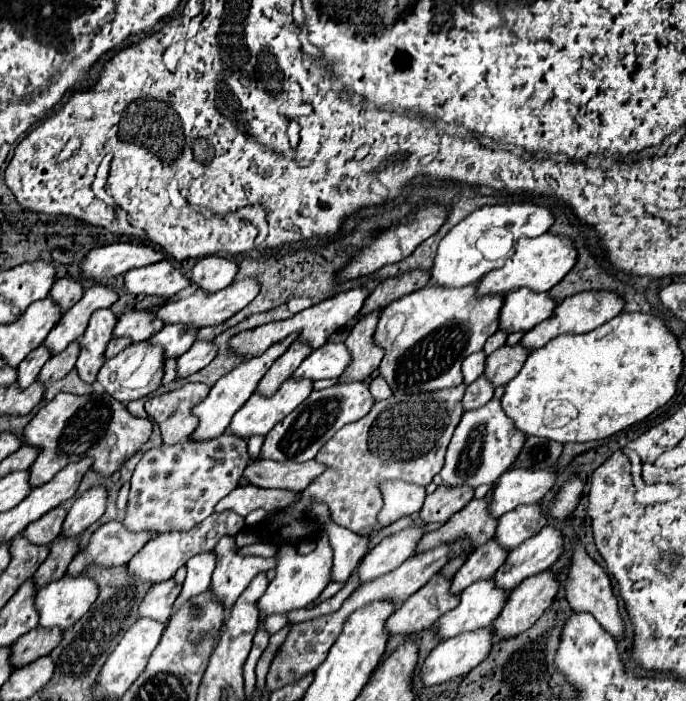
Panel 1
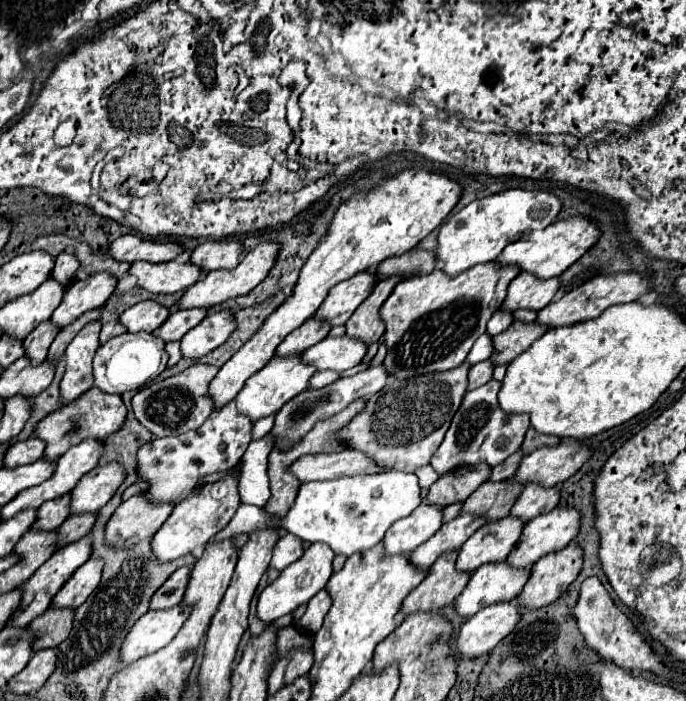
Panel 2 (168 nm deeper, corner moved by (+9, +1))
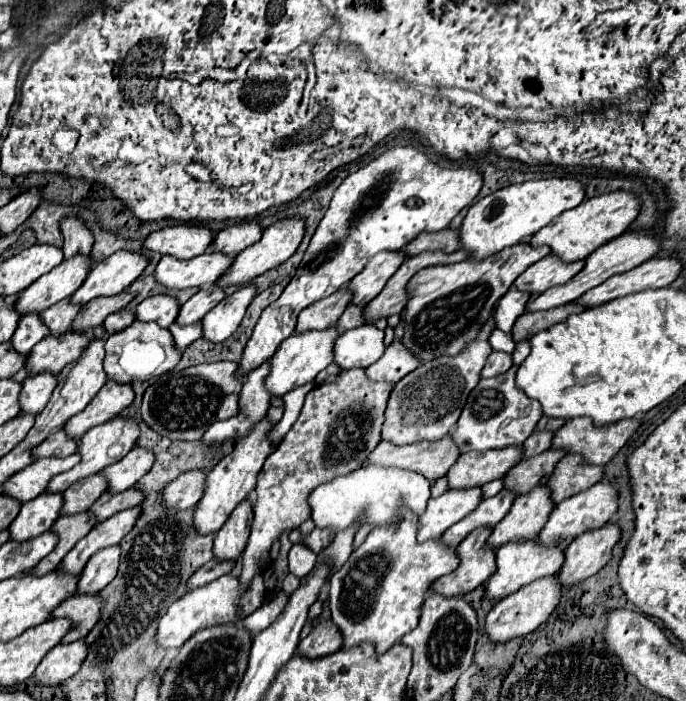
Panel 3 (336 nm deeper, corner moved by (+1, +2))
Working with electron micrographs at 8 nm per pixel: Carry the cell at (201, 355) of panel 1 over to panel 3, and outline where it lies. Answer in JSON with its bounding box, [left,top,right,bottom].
[202,285,256,343]

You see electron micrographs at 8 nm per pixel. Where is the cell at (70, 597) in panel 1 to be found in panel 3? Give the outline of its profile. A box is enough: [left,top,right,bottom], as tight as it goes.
[78,547,120,595]

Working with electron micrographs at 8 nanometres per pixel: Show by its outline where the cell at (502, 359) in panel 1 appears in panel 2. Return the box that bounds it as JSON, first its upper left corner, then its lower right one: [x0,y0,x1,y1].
[492,320,548,366]

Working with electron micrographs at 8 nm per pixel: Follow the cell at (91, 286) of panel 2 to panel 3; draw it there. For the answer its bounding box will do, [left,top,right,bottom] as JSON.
[70,251,148,305]

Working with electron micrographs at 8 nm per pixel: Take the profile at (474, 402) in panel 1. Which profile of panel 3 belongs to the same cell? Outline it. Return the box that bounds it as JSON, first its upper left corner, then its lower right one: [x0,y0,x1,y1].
[482,351,512,379]

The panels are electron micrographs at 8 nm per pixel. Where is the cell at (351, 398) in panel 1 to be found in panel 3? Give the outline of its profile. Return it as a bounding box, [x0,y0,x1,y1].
[366,341,420,383]

